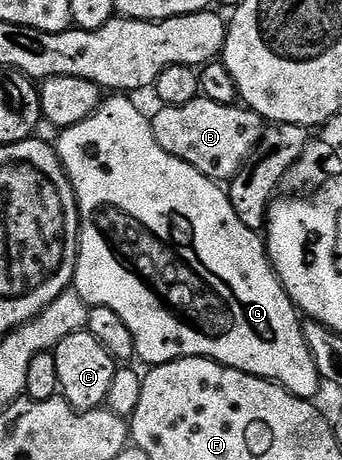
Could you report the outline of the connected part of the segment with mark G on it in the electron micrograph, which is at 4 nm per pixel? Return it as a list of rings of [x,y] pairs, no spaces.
[[[121,93],[110,94],[97,106],[95,113],[91,113],[91,117],[79,121],[79,125],[64,128],[55,144],[61,167],[73,186],[77,198],[77,215],[81,218],[81,233],[77,240],[77,268],[73,274],[72,286],[90,307],[106,307],[119,313],[123,325],[131,329],[136,358],[141,358],[145,365],[170,363],[176,359],[213,359],[224,367],[239,369],[260,379],[271,379],[300,399],[316,400],[316,395],[323,388],[323,380],[315,365],[315,357],[311,357],[311,349],[307,349],[302,316],[291,301],[287,289],[283,289],[271,265],[264,238],[258,232],[247,229],[243,221],[239,221],[239,213],[235,213],[226,188],[220,182],[199,173],[199,169],[187,165],[187,161],[179,161],[179,157],[167,153],[167,149],[163,149],[163,145],[155,141],[150,116],[145,116],[129,99],[132,98]]]

